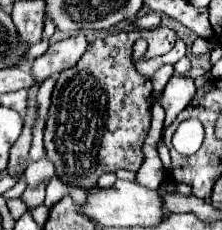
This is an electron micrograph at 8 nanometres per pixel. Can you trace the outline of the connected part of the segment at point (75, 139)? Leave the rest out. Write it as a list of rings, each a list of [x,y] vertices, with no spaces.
[[[116,33],[104,39],[96,39],[82,55],[78,65],[62,71],[52,91],[52,105],[44,129],[44,149],[50,161],[56,165],[56,175],[66,185],[96,187],[96,179],[102,173],[128,169],[138,171],[142,165],[142,141],[150,129],[150,79],[142,79],[132,65],[132,45],[136,33]]]

